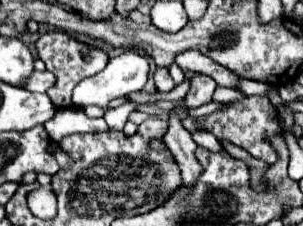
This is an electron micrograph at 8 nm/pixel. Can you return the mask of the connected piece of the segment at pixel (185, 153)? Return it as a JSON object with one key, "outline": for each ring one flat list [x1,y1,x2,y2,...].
{"outline":[[176,108,174,116,170,116,170,128,166,132,166,146,168,150,174,154,180,170,182,170,182,180,184,186,194,186,194,182,198,182,200,174,202,174,202,166,198,164,194,150,198,148,198,144,192,140,192,134,180,124,180,118,186,118,188,110,184,108]]}

